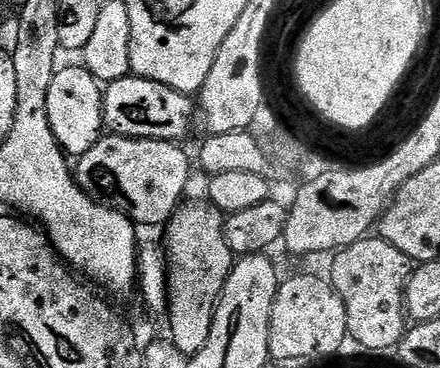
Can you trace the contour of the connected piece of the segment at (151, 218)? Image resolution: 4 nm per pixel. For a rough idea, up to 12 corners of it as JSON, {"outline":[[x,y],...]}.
{"outline":[[107,133],[78,186],[139,227],[178,209],[192,158],[178,142]]}

